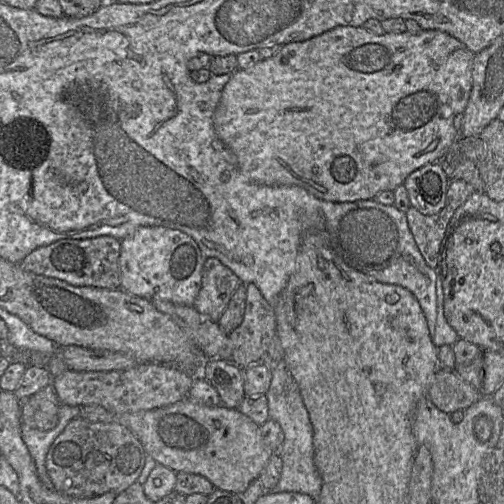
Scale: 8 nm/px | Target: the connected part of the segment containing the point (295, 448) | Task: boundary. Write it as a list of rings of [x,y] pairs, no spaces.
[[[280,364],[272,371],[271,384],[265,395],[268,400],[269,418],[278,422],[284,432],[284,441],[279,449],[283,461],[282,474],[271,492],[303,493],[318,502],[322,478],[314,464],[313,426],[299,387],[284,364]]]

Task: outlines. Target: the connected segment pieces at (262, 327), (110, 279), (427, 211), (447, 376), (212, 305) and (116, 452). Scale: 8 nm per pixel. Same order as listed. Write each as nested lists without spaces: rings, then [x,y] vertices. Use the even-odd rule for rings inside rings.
[[[248,283],[243,320],[228,334],[231,343],[230,361],[242,369],[260,363],[275,335],[276,316],[273,306],[253,283]]]
[[[110,236],[88,239],[65,238],[33,250],[19,266],[25,271],[58,279],[72,286],[117,290],[120,289],[120,249],[121,240]]]
[[[438,162],[414,170],[404,181],[410,206],[425,215],[433,215],[446,206],[450,179]]]
[[[445,368],[436,371],[427,394],[431,402],[447,414],[465,410],[481,397],[479,391],[454,370]]]
[[[217,258],[205,259],[201,287],[193,307],[217,322],[240,283],[243,282]]]
[[[71,420],[50,446],[45,466],[54,490],[74,498],[93,498],[107,492],[119,495],[137,481],[147,453],[140,440],[118,422]]]

